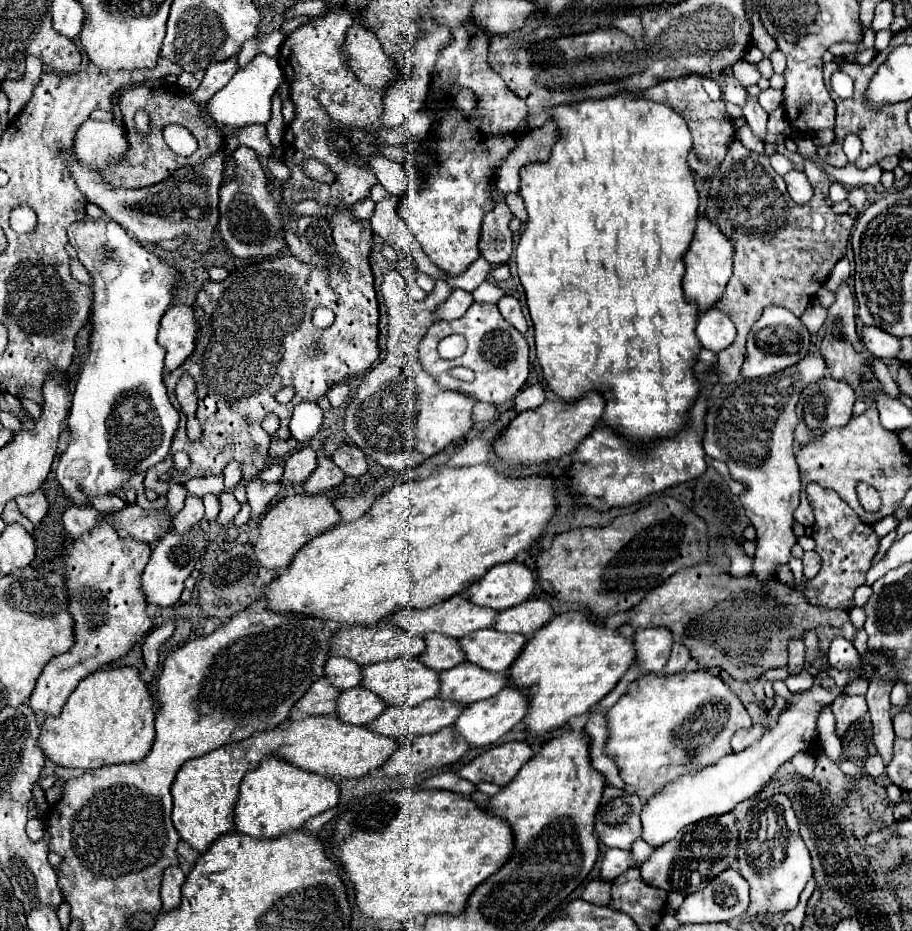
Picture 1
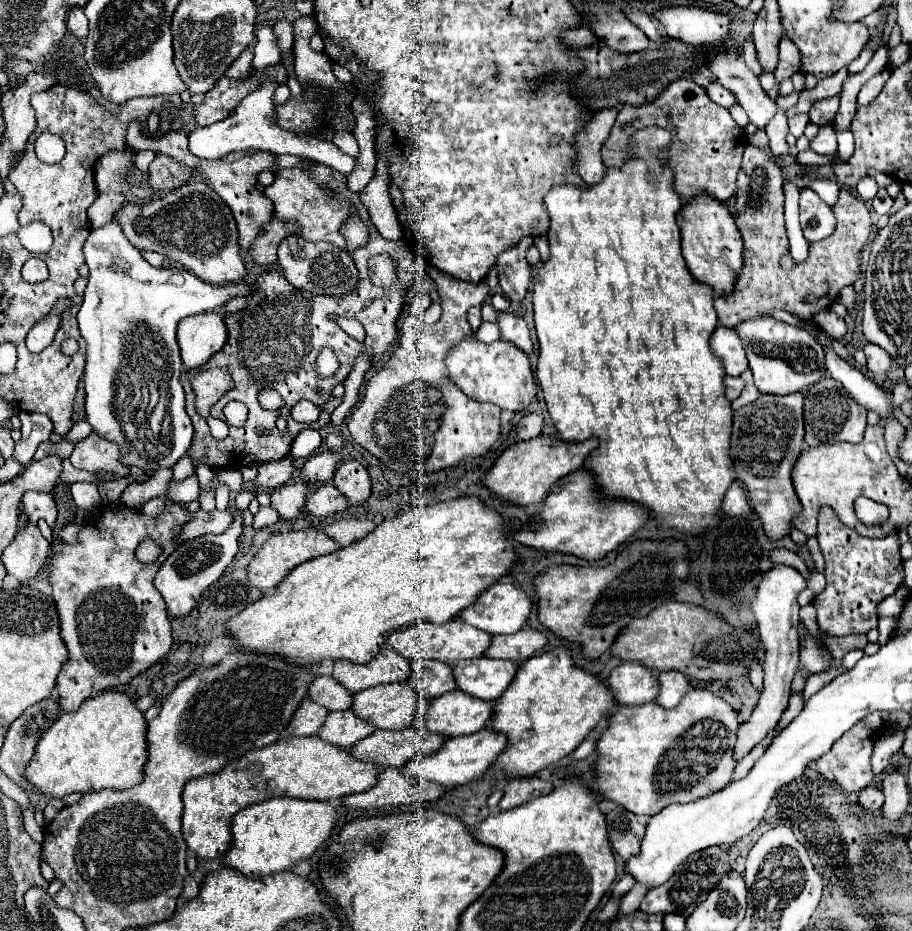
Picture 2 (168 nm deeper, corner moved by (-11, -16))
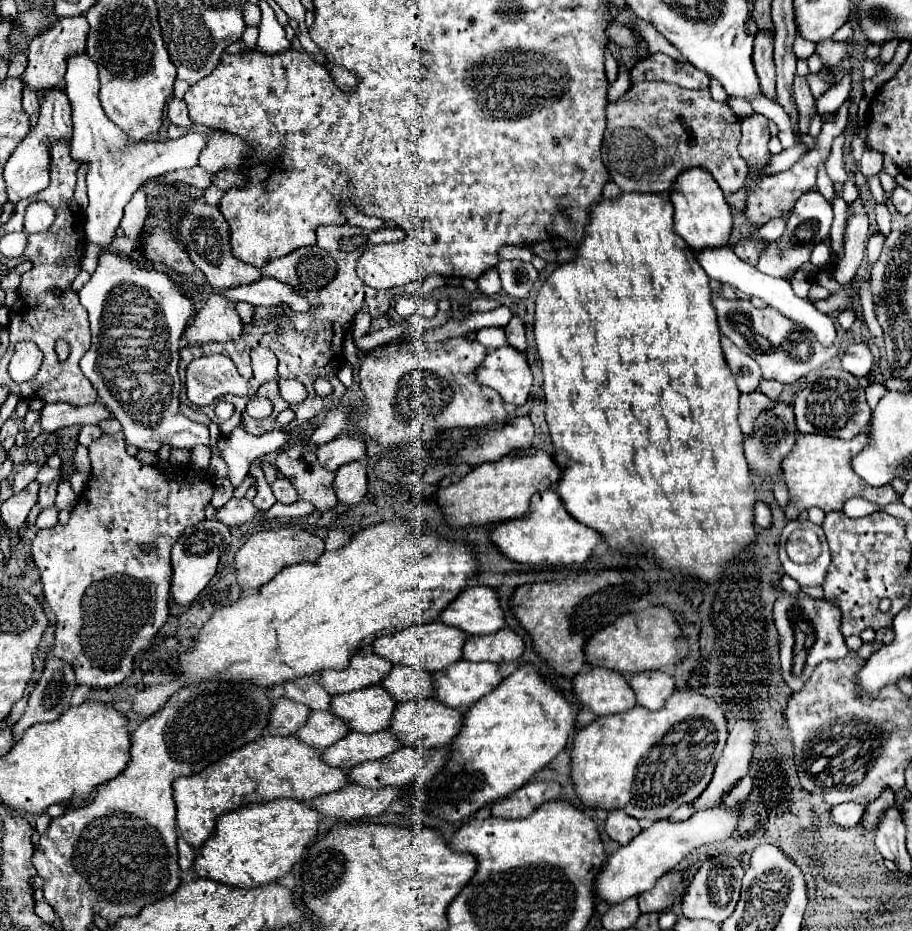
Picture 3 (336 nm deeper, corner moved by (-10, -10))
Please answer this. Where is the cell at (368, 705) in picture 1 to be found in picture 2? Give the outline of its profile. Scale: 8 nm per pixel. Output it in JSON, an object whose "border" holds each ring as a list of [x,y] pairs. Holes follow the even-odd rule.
{"border":[[[341,710],[341,712],[329,712],[317,736],[327,744],[333,744],[339,748],[351,748],[357,740],[363,740],[373,732],[375,728],[359,720],[351,710]]]}

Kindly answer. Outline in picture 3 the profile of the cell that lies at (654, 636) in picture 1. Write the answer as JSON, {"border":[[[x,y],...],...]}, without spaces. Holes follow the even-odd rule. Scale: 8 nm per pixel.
{"border":[[[594,668],[588,674],[574,678],[574,694],[582,704],[588,704],[596,716],[626,712],[636,706],[636,694],[630,686],[630,676],[610,668]]]}

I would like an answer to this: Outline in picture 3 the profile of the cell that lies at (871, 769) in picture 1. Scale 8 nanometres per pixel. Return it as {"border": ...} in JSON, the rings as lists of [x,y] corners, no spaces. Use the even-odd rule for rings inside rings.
{"border":[[[842,802],[838,806],[834,806],[830,812],[832,812],[832,820],[840,826],[856,826],[864,812],[866,812],[866,802]]]}

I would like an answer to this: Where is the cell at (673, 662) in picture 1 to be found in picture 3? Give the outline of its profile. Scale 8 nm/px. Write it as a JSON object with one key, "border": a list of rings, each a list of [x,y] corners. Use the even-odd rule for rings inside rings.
{"border":[[[638,672],[630,678],[638,704],[650,710],[660,710],[676,690],[674,678],[666,672]]]}

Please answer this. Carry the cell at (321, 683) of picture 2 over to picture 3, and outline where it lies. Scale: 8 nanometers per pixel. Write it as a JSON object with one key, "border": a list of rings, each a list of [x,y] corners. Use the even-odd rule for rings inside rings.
{"border":[[[310,674],[310,676],[286,682],[284,696],[294,702],[302,702],[310,706],[312,710],[328,710],[330,698],[332,698],[332,694],[322,688],[318,674]]]}

